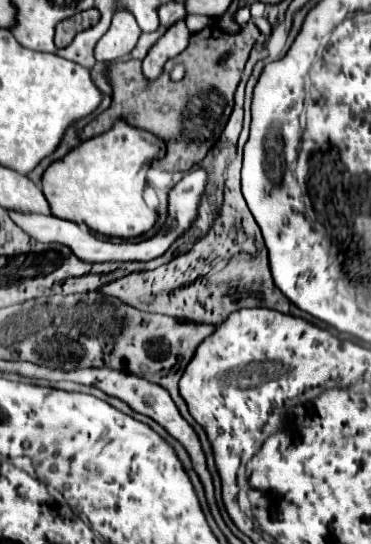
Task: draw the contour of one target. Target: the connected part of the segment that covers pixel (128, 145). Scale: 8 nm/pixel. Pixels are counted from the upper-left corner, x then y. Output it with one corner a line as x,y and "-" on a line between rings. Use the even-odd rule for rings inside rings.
119,118
111,130
75,146
65,158
53,162
43,174
43,194
53,216
73,220
111,238
135,238
151,230
157,210
149,208
143,192
153,160
165,156
165,140
129,126

